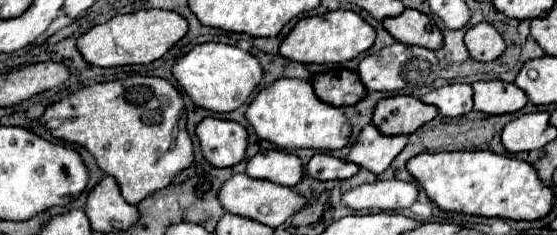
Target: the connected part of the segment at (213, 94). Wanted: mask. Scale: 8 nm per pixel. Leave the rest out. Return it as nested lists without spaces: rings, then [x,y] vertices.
[[[202,43],[176,61],[174,77],[198,107],[210,109],[214,113],[230,113],[244,105],[252,91],[260,85],[264,79],[264,69],[252,53],[240,47],[224,43]]]

